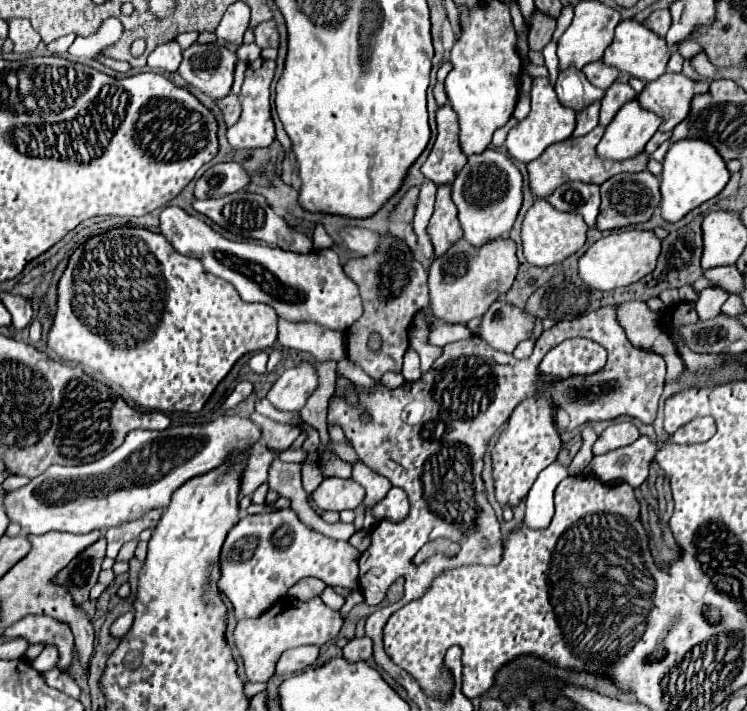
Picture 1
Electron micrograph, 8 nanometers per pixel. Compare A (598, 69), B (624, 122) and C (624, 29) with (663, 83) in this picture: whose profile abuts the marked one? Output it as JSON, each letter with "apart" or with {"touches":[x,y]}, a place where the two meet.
{"A":"apart","B":{"touches":[651,112]},"C":{"touches":[657,77]}}

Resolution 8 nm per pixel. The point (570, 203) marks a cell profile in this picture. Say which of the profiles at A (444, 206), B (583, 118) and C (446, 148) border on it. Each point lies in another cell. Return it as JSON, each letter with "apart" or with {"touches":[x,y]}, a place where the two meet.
{"A":"apart","B":"apart","C":"apart"}

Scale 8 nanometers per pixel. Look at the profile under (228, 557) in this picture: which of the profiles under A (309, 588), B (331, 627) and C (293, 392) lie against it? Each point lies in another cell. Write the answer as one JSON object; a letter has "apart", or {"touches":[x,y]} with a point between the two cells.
{"A":{"touches":[301,579]},"B":{"touches":[265,611]},"C":"apart"}

